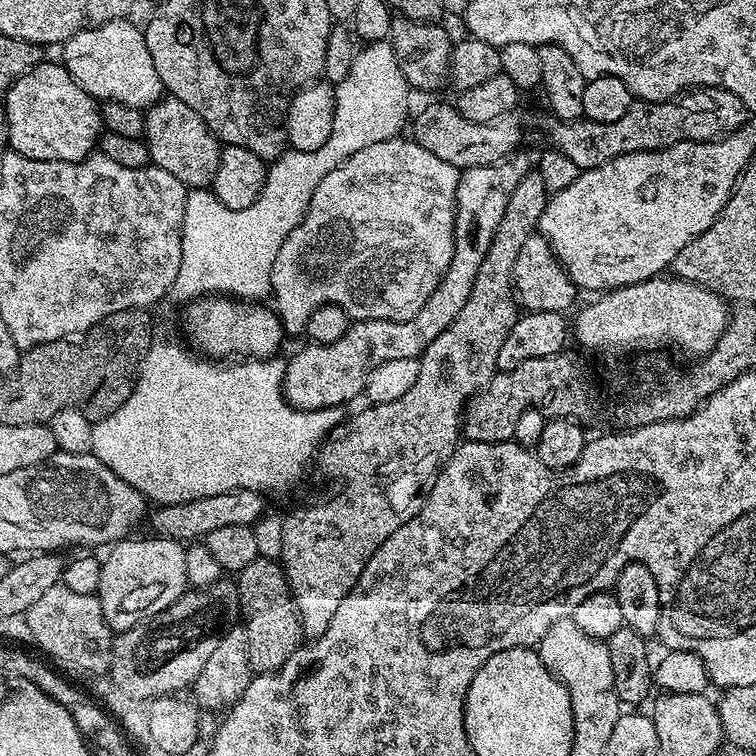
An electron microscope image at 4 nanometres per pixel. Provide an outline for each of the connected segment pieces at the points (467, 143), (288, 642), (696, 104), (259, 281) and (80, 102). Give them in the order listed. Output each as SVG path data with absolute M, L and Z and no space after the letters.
M451 103L428 104L411 121L411 139L415 140L422 150L430 150L430 154L442 158L442 162L450 162L450 166L458 169L490 166L508 159L521 147L520 139L524 136L524 128L520 125L519 115L508 112L502 118L494 118L494 122L470 122L462 118L462 114Z
M257 556L254 562L250 562L250 566L246 566L239 572L235 577L235 581L238 586L242 627L246 630L248 657L250 658L253 673L277 672L286 662L286 658L290 658L290 654L294 654L294 650L301 647L302 644L300 615L296 609L296 604L292 601L292 591L284 573L284 566L279 559Z
M698 88L673 96L670 100L636 100L630 110L626 110L624 117L618 118L618 122L594 122L583 118L556 122L548 136L552 139L551 147L555 151L566 154L566 158L571 158L574 166L583 170L597 168L631 152L653 152L659 148L669 148L683 140L719 140L721 136L727 136L729 132L743 126L749 115L748 107L744 105L742 98L738 98L738 94L730 94L730 90L725 88Z
M377 40L365 43L357 51L354 62L350 66L350 74L335 85L336 109L334 110L334 126L330 130L330 138L318 150L298 152L285 150L277 160L267 165L268 176L264 179L262 190L254 202L254 206L246 206L246 210L230 210L218 202L218 198L208 188L193 188L186 198L186 214L182 222L182 266L178 266L178 278L172 283L171 295L177 296L181 302L187 302L202 296L219 294L229 298L239 298L249 302L259 301L260 296L267 297L272 291L272 267L274 258L278 258L278 250L282 250L282 242L302 222L306 210L310 206L310 198L314 198L314 190L330 170L342 166L350 154L358 154L358 150L366 150L366 146L374 146L374 142L391 140L401 135L400 127L409 119L408 95L410 89L402 74L400 60L396 56L388 40Z
M45 62L34 66L14 86L10 86L7 92L3 93L2 110L8 119L8 146L9 149L26 158L35 160L65 160L74 162L75 160L85 160L87 156L93 155L98 141L102 135L102 125L100 123L100 110L97 101L92 99L74 78L65 70L63 63Z

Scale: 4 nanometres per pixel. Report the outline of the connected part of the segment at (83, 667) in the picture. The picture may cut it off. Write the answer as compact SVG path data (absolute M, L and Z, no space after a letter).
M62 582L50 586L42 595L35 597L27 605L26 621L28 620L28 632L36 639L36 644L41 648L43 655L49 661L58 660L64 664L63 667L74 667L79 672L92 672L93 670L104 669L105 660L108 659L108 650L113 638L113 629L109 628L106 618L102 614L102 606L96 596L86 594L74 594Z

